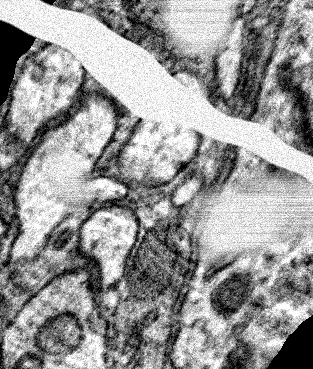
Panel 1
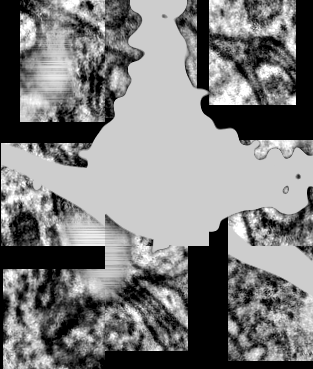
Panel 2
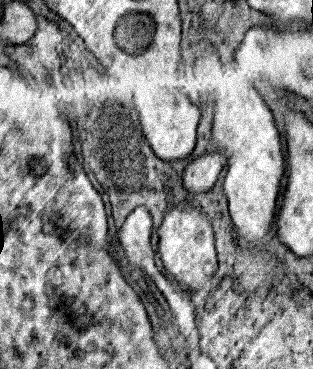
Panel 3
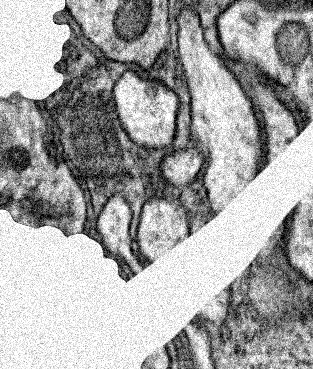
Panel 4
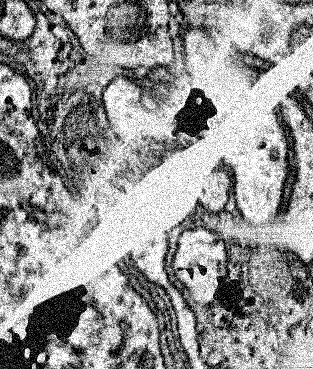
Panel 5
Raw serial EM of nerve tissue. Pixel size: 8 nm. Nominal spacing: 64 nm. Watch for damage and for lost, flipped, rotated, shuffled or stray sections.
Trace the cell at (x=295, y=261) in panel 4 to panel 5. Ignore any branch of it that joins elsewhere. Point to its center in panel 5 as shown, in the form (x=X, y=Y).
(x=312, y=210)

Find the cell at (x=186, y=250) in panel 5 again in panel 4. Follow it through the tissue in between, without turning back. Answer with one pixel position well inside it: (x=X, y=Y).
(x=163, y=232)

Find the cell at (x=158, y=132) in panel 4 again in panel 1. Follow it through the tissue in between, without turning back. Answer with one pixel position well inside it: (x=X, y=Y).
(x=109, y=231)

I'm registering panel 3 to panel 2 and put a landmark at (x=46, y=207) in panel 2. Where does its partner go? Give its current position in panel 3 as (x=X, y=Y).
(x=65, y=148)

